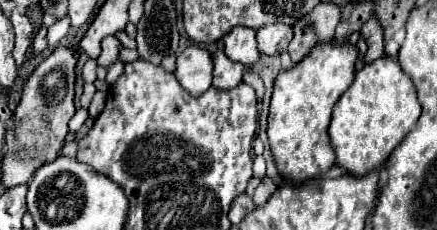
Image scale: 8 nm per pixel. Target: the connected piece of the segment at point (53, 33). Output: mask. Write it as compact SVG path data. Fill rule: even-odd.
M65 17L65 19L59 19L53 27L49 27L49 33L47 33L47 45L49 45L49 47L57 47L59 41L67 35L69 27L71 27L71 21L69 21L67 17Z

